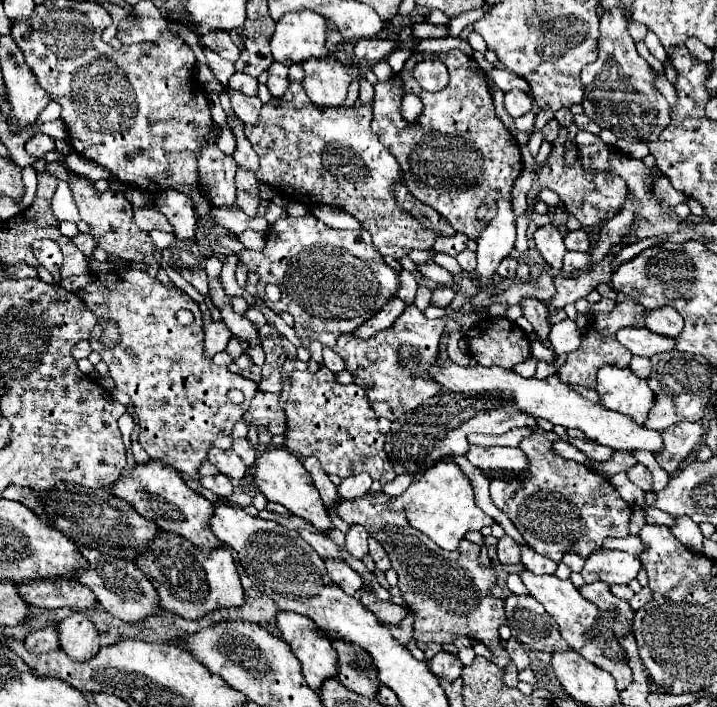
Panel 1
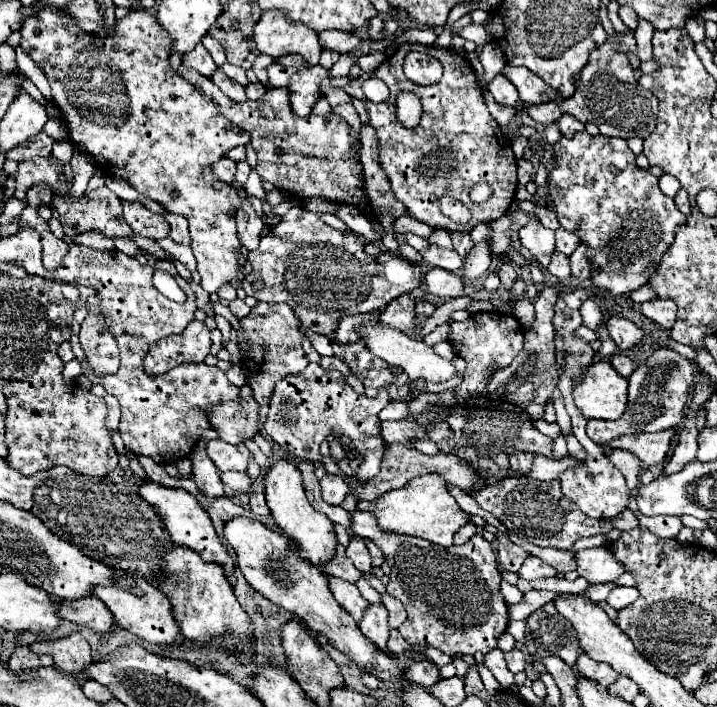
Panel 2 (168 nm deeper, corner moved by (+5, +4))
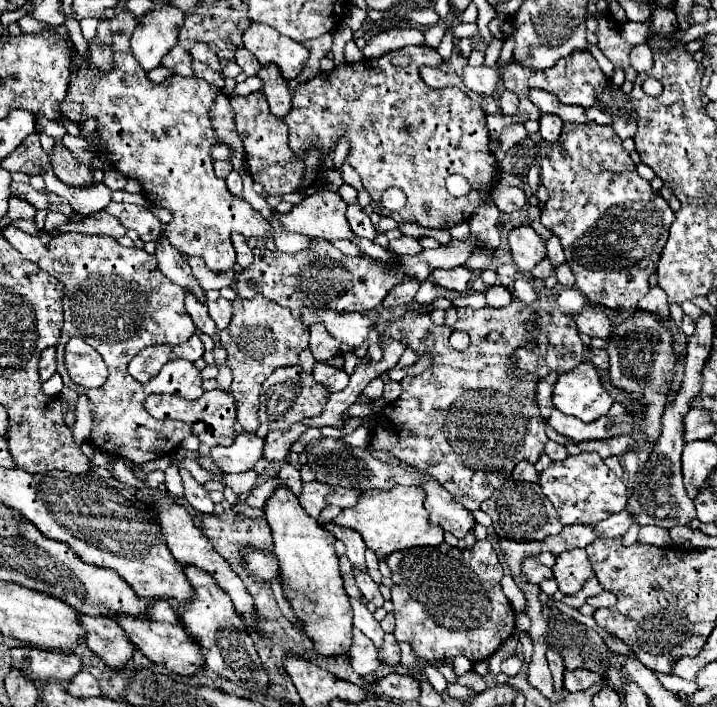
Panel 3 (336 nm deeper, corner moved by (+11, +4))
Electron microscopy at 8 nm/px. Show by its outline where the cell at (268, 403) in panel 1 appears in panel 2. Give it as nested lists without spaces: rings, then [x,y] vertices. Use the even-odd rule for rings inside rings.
[[[244,385],[238,401],[226,401],[210,409],[210,427],[222,441],[246,441],[258,431],[260,405],[252,397],[252,389]]]

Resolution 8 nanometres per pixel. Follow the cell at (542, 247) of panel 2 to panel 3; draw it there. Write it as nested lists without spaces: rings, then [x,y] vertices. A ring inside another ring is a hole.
[[[530,225],[512,229],[508,233],[508,245],[520,271],[532,271],[546,257],[546,241]]]

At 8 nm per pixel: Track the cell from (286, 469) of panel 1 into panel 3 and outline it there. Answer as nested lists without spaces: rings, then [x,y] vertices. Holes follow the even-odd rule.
[[[280,485],[266,501],[266,521],[274,537],[274,553],[280,561],[280,579],[284,595],[304,625],[304,633],[314,641],[314,649],[322,655],[344,655],[352,643],[352,607],[344,593],[334,551],[336,537],[304,513],[298,497],[290,487]]]

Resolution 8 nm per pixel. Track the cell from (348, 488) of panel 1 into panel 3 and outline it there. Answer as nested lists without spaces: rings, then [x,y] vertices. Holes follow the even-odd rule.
[[[310,481],[310,483],[304,483],[304,489],[302,489],[302,495],[298,497],[300,499],[300,505],[304,507],[304,511],[308,515],[312,515],[314,519],[320,515],[320,511],[328,505],[326,503],[326,495],[330,491],[330,485],[322,483],[322,481]]]

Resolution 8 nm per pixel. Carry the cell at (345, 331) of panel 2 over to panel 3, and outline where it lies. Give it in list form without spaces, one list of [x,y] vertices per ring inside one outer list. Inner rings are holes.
[[[324,325],[310,327],[310,351],[316,361],[328,361],[340,351],[340,341],[336,341]]]

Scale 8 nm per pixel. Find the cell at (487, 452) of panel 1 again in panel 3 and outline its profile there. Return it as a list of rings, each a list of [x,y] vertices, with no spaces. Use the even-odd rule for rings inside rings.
[[[522,461],[522,463],[518,463],[518,465],[514,467],[512,477],[514,477],[514,479],[518,479],[518,481],[538,483],[538,471],[536,471],[536,467],[534,467],[534,465],[530,465],[530,463],[526,463],[526,461]]]

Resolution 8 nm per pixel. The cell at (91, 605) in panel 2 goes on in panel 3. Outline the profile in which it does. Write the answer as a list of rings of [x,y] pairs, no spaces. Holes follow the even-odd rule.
[[[80,615],[80,623],[86,631],[84,641],[102,661],[106,661],[112,669],[124,669],[126,661],[132,657],[134,645],[126,637],[126,633],[120,629],[114,617],[106,615]]]

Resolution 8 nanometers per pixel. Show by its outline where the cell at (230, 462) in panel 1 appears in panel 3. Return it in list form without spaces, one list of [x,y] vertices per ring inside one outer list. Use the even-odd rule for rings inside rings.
[[[242,433],[230,447],[212,447],[210,457],[224,473],[244,473],[250,471],[258,459],[262,459],[262,447],[262,437],[256,437],[254,433]]]

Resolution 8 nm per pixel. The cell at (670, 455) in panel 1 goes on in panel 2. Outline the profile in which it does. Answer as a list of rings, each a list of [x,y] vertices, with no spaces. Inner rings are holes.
[[[666,429],[658,433],[636,433],[622,435],[608,443],[610,449],[624,449],[634,453],[646,467],[666,461],[670,451],[670,439],[676,435],[676,429]]]

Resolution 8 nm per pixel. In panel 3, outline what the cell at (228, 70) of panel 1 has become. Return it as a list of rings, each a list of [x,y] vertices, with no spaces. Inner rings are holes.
[[[176,45],[162,61],[164,67],[170,67],[176,75],[192,75],[192,55],[190,51],[182,49],[180,45]]]

